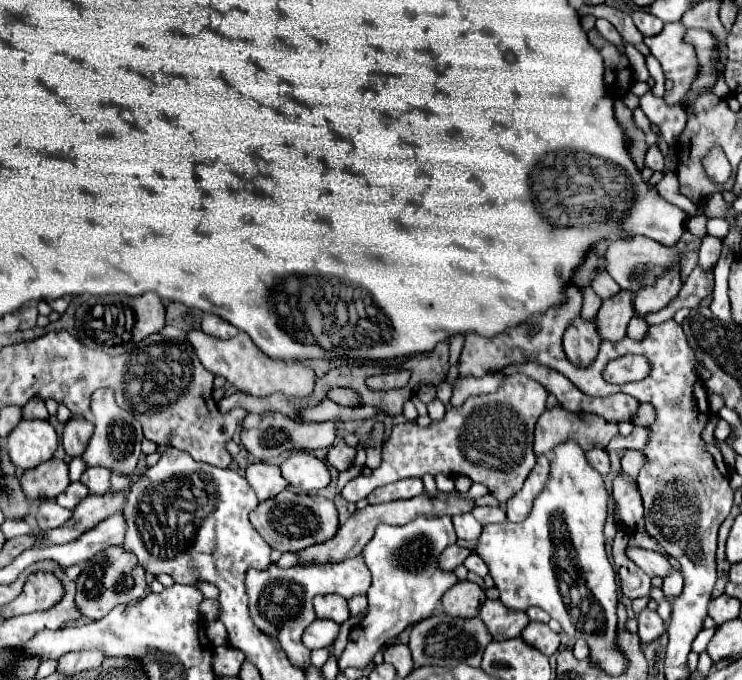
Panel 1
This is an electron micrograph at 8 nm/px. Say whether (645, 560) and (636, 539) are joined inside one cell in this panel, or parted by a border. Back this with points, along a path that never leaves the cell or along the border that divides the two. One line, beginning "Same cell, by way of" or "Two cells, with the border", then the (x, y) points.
Two cells, with the border (627, 545), (630, 545), (630, 547), (640, 547), (641, 549), (646, 549), (647, 551), (655, 551), (657, 553), (662, 553)

